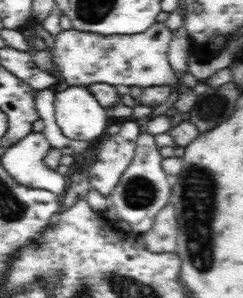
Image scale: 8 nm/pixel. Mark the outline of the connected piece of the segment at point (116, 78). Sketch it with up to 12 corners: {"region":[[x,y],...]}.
{"region":[[72,29],[52,45],[69,86],[174,86],[173,32]]}

